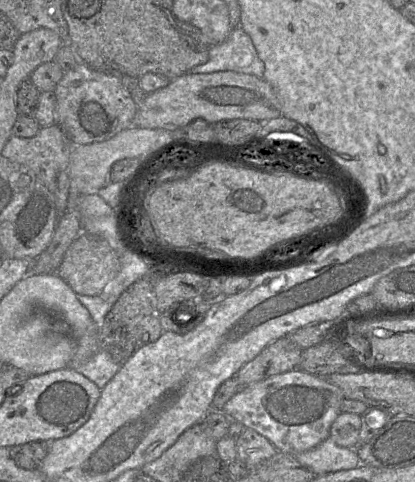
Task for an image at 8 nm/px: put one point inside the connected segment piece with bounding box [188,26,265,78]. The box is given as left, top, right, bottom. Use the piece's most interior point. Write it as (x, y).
(237, 53)

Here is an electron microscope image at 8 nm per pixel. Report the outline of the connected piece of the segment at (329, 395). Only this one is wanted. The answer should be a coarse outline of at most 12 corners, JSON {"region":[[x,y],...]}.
{"region":[[294,368],[222,412],[295,455],[329,437],[343,399]]}

